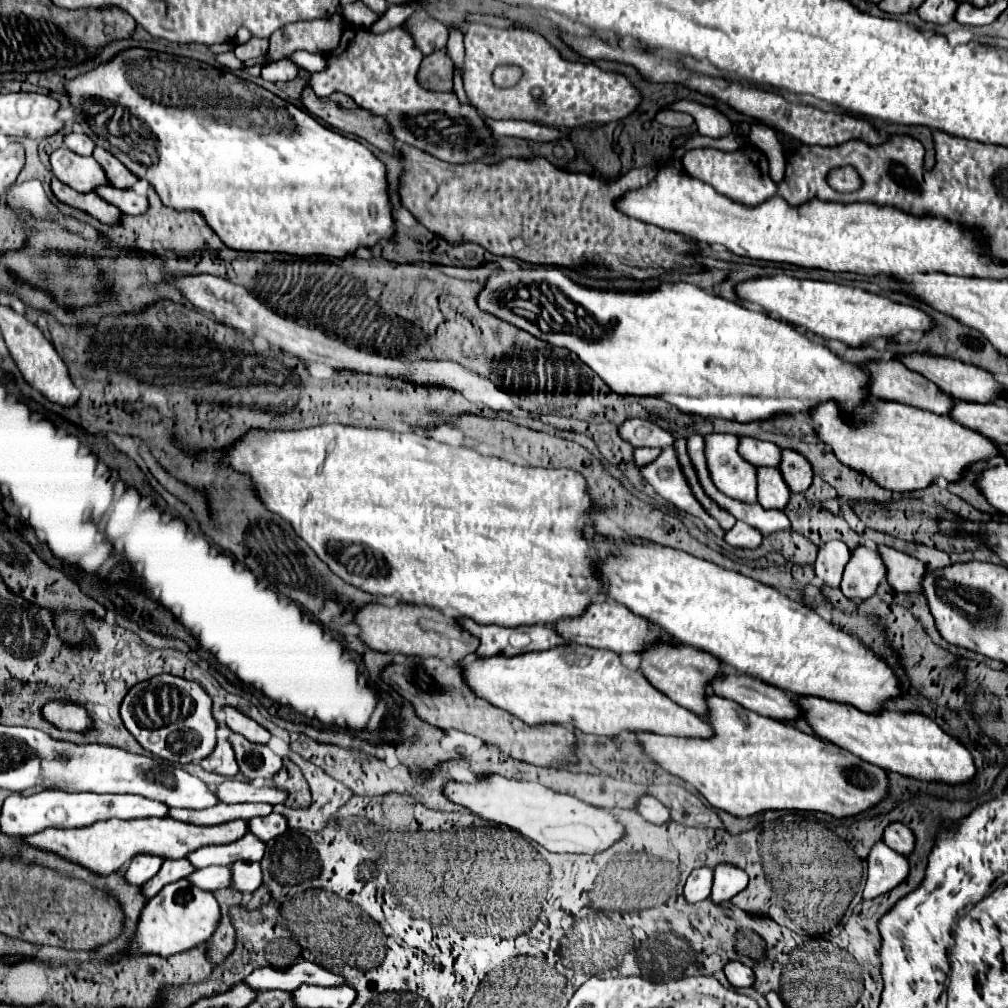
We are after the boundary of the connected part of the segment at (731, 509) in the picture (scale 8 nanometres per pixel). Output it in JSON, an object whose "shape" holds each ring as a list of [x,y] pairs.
{"shape":[[[718,495],[716,503],[734,519],[750,523],[754,529],[762,533],[762,537],[790,529],[790,519],[780,509],[764,509],[758,503],[738,503],[734,499],[726,499],[726,495]]]}

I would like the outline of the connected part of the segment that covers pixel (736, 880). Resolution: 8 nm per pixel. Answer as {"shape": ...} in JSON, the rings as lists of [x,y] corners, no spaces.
{"shape":[[[720,863],[714,869],[714,885],[712,885],[712,901],[724,903],[730,901],[736,893],[740,893],[748,885],[748,875],[730,863]]]}

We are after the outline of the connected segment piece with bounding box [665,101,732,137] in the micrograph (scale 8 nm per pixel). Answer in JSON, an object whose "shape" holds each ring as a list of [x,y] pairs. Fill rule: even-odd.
{"shape":[[[678,101],[667,105],[665,109],[690,113],[696,119],[698,133],[706,135],[706,137],[724,137],[732,131],[732,121],[716,107],[692,105],[692,101]]]}

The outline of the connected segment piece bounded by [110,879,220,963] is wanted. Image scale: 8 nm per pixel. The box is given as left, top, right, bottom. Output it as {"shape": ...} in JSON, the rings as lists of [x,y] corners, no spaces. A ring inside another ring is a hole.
{"shape":[[[186,879],[174,881],[146,903],[146,907],[140,913],[136,933],[128,941],[128,949],[122,953],[116,953],[110,961],[116,963],[124,955],[150,955],[150,953],[168,957],[168,955],[194,949],[196,945],[204,943],[214,933],[218,919],[220,919],[220,907],[210,891],[202,891],[190,885],[186,883]]]}

